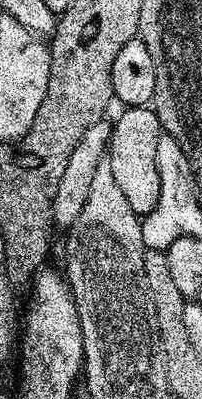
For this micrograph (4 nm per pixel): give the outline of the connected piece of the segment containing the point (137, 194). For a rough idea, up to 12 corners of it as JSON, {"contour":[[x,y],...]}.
{"contour":[[152,106],[112,120],[107,161],[144,217],[159,205],[162,135]]}

